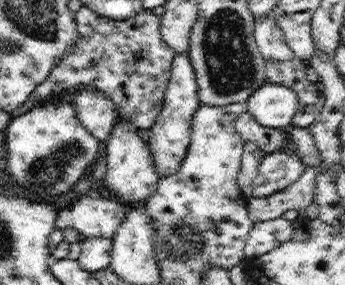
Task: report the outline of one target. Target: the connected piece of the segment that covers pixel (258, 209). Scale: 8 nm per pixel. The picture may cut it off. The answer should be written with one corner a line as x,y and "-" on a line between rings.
307,168
295,184
269,197
248,197
248,213
253,224
281,218
289,210
297,210
299,218
308,218
307,208
314,203
316,168

